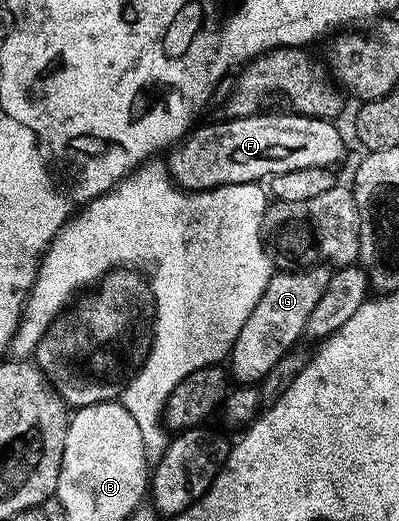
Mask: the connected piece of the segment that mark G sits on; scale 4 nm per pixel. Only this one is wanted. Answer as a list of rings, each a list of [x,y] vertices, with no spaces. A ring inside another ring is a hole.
[[[325,264],[290,272],[294,273],[275,272],[271,276],[268,287],[264,287],[264,295],[260,295],[260,303],[252,307],[252,315],[244,319],[244,327],[240,327],[240,335],[236,335],[236,343],[230,348],[228,369],[239,386],[257,386],[287,351],[303,340],[308,315],[315,310],[331,275]]]

